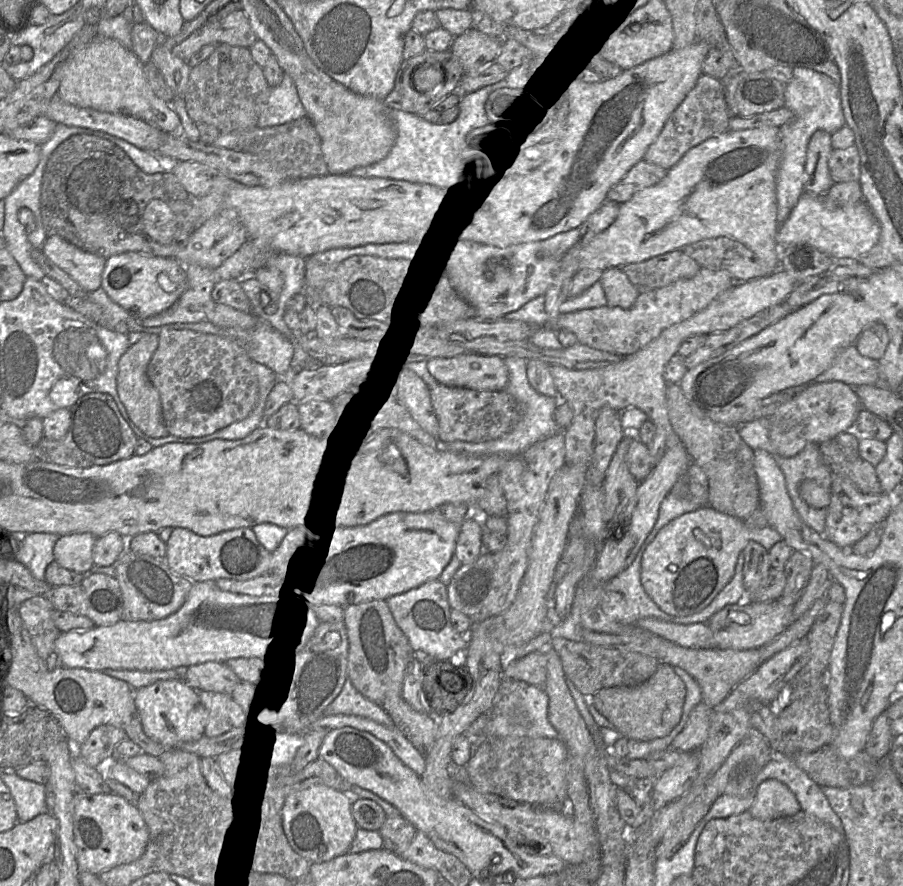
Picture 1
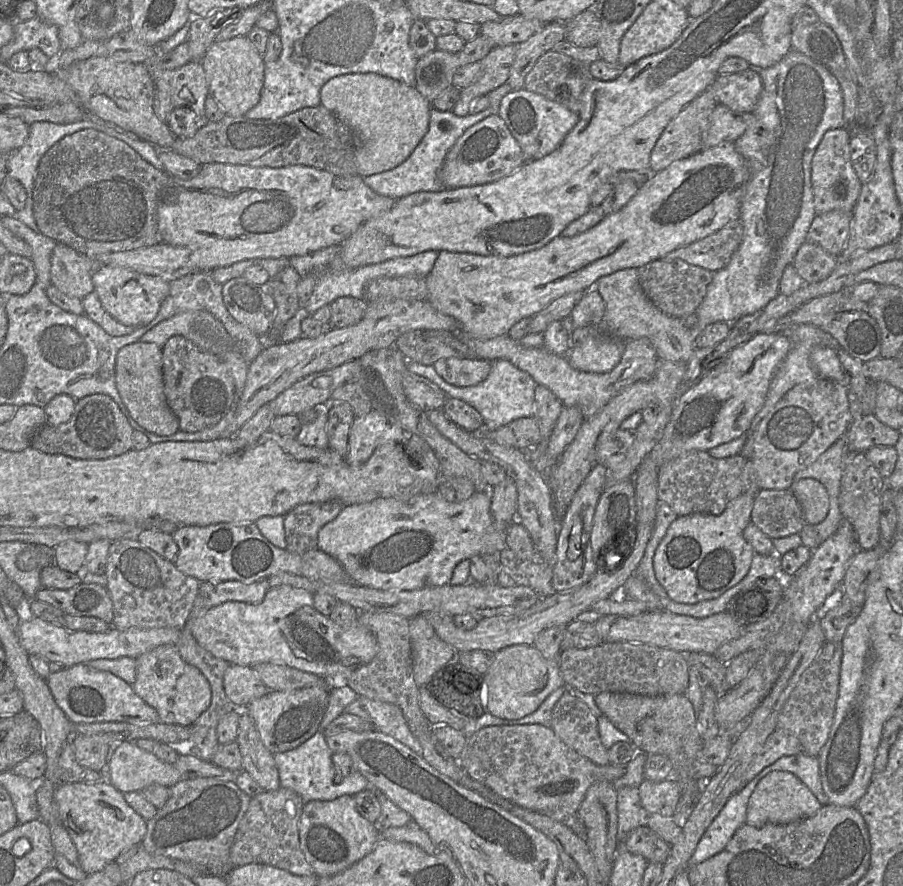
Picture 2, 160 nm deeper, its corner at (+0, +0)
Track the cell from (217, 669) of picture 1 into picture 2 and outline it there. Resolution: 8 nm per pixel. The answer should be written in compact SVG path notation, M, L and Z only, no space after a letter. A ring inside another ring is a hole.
M229 664L223 676L223 688L236 707L246 707L270 692L252 667Z

